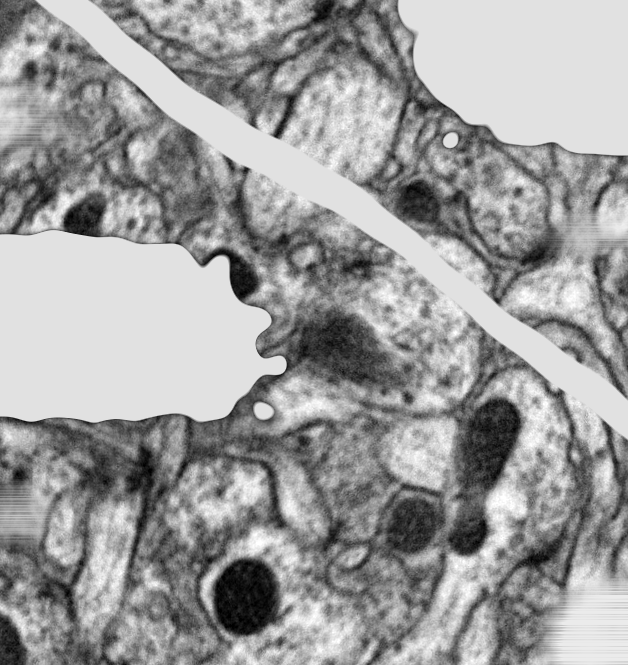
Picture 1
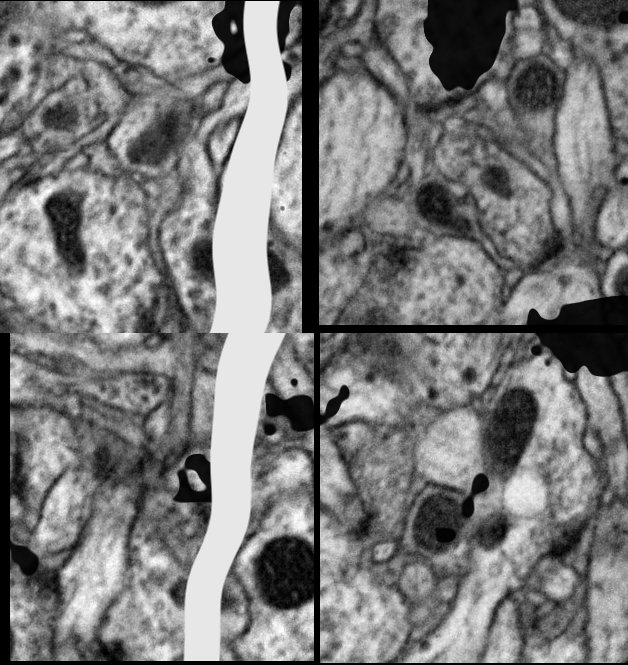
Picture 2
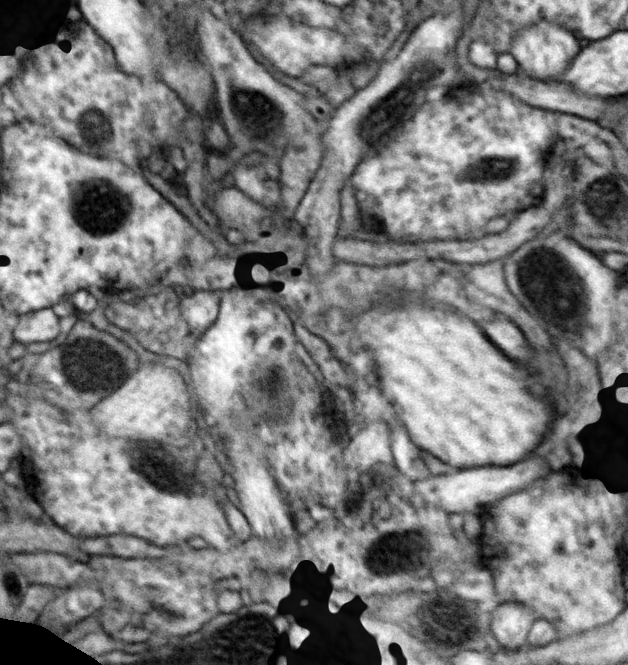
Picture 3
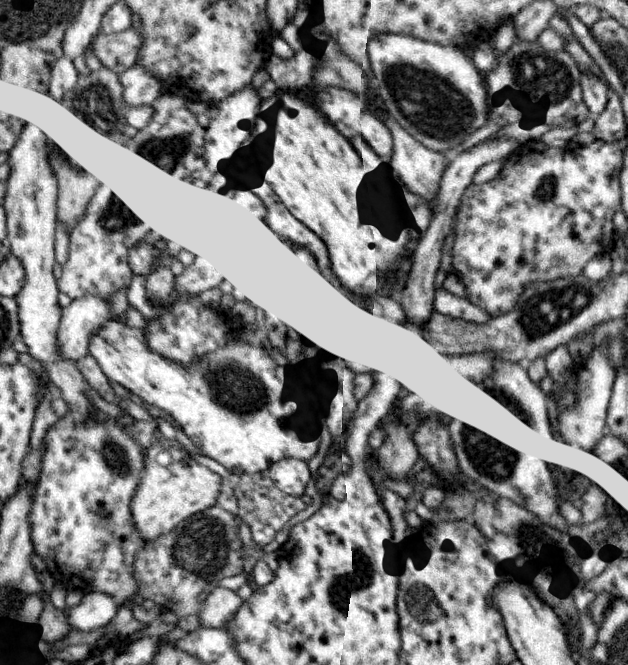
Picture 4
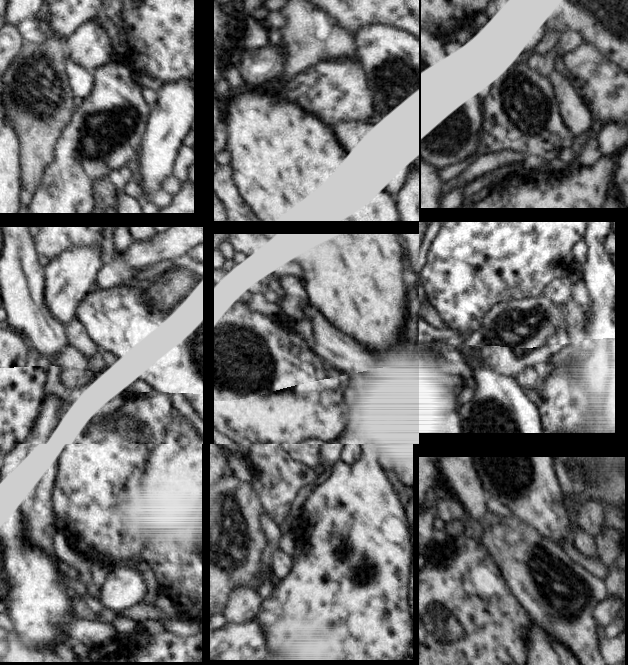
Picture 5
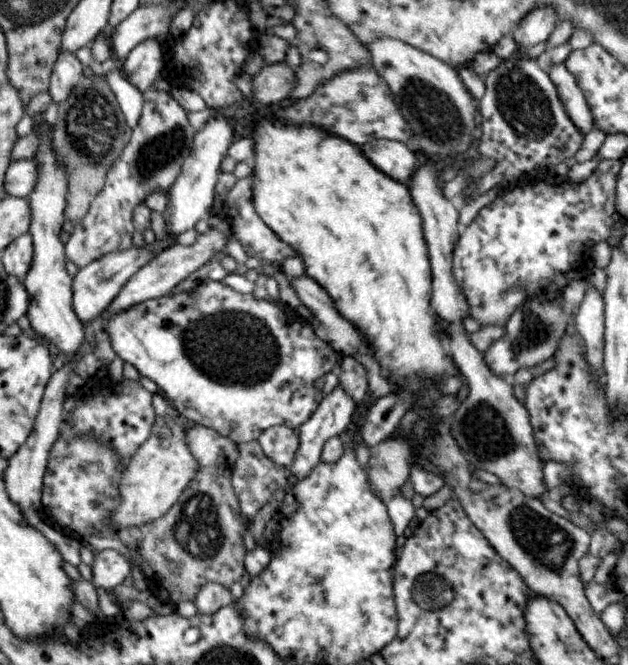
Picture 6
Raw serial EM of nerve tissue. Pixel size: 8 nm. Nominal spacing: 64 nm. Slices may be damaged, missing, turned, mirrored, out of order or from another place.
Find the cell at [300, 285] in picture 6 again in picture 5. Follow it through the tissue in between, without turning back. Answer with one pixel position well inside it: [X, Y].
[343, 353]

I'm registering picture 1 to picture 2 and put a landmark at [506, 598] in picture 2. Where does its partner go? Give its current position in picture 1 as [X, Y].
[482, 602]

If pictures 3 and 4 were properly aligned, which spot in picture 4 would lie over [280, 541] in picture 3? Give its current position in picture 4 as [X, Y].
[91, 327]

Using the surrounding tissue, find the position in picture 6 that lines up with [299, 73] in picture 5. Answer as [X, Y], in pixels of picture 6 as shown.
[320, 88]

